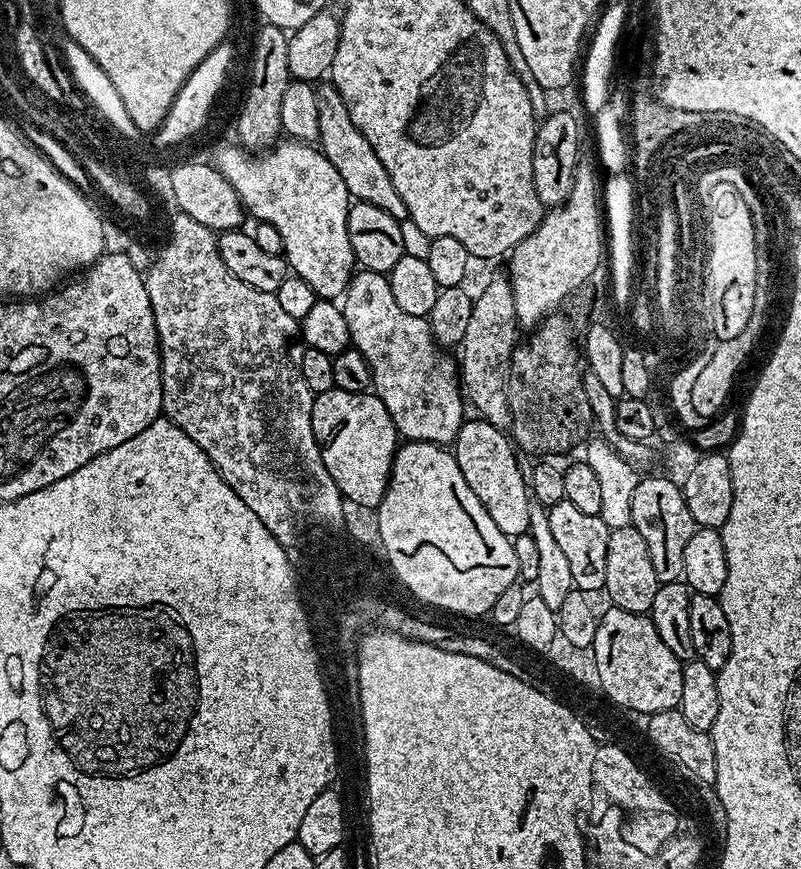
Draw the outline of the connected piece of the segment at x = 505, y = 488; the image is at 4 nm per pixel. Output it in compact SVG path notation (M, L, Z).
M468 418L456 435L454 455L458 470L462 470L462 478L466 478L470 490L478 494L478 502L482 502L482 506L486 506L486 514L494 518L494 526L498 526L498 530L510 538L529 531L530 508L534 500L530 495L529 481L518 468L518 452L513 441L490 422Z

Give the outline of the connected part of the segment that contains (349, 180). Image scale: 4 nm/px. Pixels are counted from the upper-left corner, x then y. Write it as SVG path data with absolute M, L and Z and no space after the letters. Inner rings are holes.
M331 82L321 83L316 88L316 97L320 135L318 147L334 166L334 170L338 170L342 182L346 182L349 197L356 202L370 202L370 206L378 206L378 210L386 210L386 214L390 214L395 220L407 220L408 211L402 198L398 198L398 190L394 190L394 182L390 182L390 174L386 174L386 166L382 166L378 154L374 154L374 146L370 146L370 142L366 142L358 126L354 126L350 118L350 110L346 110L336 87Z

